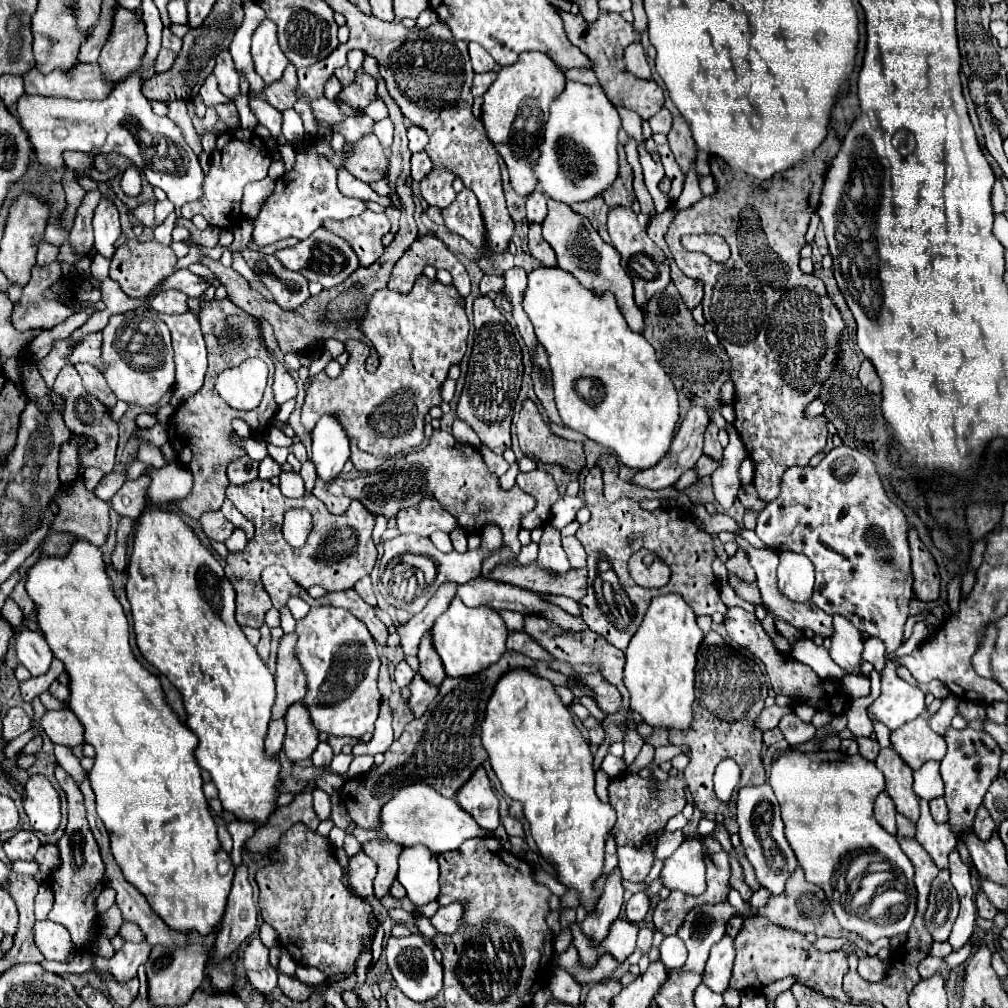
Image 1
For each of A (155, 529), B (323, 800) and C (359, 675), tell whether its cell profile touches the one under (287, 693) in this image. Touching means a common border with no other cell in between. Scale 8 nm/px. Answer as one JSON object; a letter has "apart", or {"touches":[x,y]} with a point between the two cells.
{"A":{"touches":[275,696]},"B":"apart","C":{"touches":[299,664]}}

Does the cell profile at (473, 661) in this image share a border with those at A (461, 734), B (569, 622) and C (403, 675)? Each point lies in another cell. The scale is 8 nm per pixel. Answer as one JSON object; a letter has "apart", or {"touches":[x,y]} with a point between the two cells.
{"A":{"touches":[477,671]},"B":{"touches":[476,606]},"C":"apart"}

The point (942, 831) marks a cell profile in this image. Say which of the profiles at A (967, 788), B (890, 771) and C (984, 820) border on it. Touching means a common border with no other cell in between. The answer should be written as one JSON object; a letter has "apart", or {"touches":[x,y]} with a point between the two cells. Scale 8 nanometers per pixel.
{"A":{"touches":[954,835]},"B":{"touches":[919,810]},"C":"apart"}

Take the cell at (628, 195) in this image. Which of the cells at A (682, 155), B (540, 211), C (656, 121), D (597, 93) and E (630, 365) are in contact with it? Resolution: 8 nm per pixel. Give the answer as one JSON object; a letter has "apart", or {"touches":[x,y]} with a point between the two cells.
{"A":"apart","B":"apart","C":"apart","D":{"touches":[618,170]},"E":"apart"}

